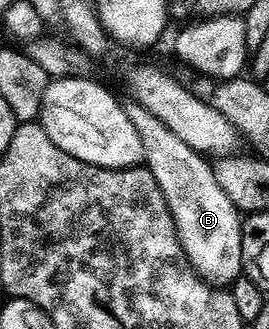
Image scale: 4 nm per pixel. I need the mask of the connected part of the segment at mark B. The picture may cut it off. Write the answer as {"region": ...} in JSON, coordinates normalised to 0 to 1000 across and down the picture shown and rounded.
{"region":[[[483,313],[472,328],[487,377],[532,435],[535,508],[576,541],[606,581],[654,681],[673,754],[729,827],[796,872],[840,872],[900,836],[900,687],[896,647],[859,614],[855,596],[814,565],[788,495],[751,468],[695,444],[658,407],[621,392],[524,316]]]}

